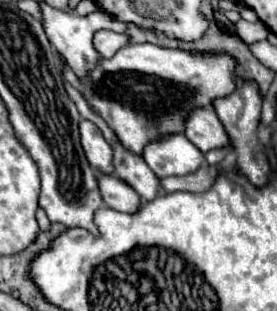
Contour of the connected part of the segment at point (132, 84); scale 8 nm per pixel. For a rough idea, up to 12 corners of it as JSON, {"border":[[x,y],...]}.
{"border":[[129,44],[81,94],[119,142],[183,134],[235,92],[229,52]]}

